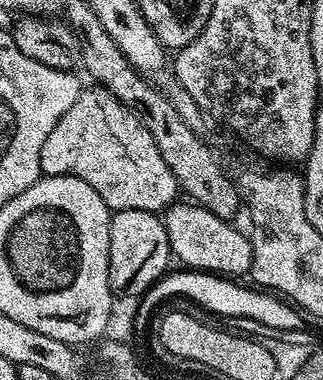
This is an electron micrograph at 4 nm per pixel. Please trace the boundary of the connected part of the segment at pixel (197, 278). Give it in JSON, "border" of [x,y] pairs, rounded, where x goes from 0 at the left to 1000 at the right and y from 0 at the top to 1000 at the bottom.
{"border":[[[554,711],[557,718],[529,716],[505,726],[474,755],[461,755],[437,779],[430,808],[418,826],[412,868],[418,874],[446,868],[458,855],[458,839],[480,818],[489,800],[514,787],[557,779],[601,792],[632,816],[687,834],[718,839],[774,839],[799,850],[830,871],[876,876],[873,871],[916,871],[938,861],[944,837],[932,821],[889,789],[842,774],[839,768],[777,755],[755,755],[718,739],[715,732],[684,721],[625,718],[619,711]]]}

